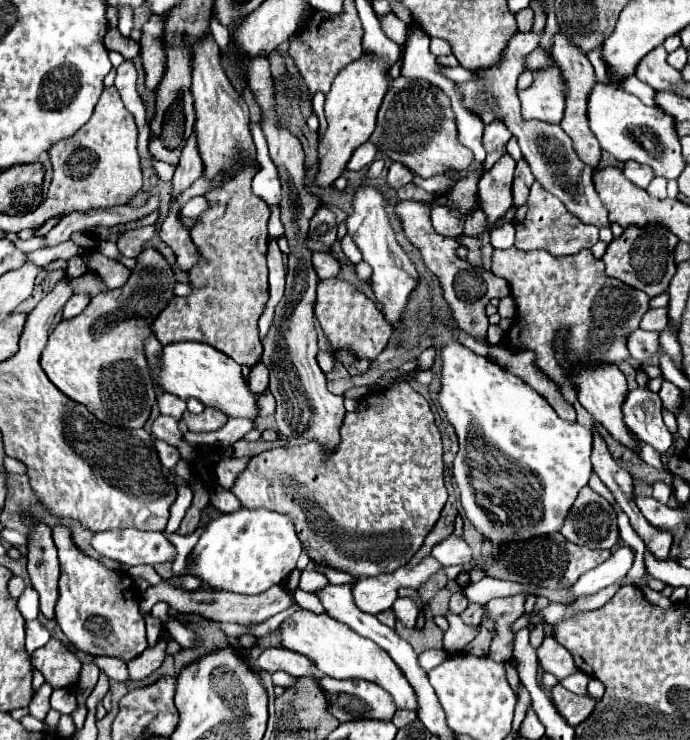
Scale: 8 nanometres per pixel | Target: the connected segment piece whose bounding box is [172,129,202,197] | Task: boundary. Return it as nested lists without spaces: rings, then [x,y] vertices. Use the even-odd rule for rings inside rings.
[[[196,129],[188,137],[180,155],[180,163],[176,165],[174,179],[172,179],[172,185],[174,185],[172,197],[178,195],[182,189],[190,187],[202,175],[202,157],[198,157],[198,143],[194,141],[194,137],[196,137]]]

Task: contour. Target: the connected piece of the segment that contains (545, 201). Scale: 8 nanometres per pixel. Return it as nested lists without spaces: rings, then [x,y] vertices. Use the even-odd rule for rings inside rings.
[[[538,181],[530,187],[528,201],[516,211],[514,217],[516,227],[516,249],[532,251],[532,249],[544,249],[552,255],[572,255],[580,249],[590,249],[598,241],[598,227],[594,225],[582,225],[578,217],[568,213],[568,209],[552,195],[538,185]]]

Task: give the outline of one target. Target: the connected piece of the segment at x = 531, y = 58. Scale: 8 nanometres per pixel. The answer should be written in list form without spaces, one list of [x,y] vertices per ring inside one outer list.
[[[536,47],[530,55],[526,55],[524,65],[526,65],[526,69],[528,69],[528,71],[532,71],[532,73],[536,73],[538,69],[556,67],[556,65],[554,65],[554,59],[550,57],[550,53],[548,53],[546,49],[538,49],[538,47]]]

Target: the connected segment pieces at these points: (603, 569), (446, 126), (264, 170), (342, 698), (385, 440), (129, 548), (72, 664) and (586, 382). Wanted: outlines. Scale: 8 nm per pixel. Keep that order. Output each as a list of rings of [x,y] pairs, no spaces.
[[[620,545],[606,563],[598,565],[596,569],[590,569],[572,587],[568,587],[570,597],[574,597],[574,599],[588,597],[588,595],[594,595],[600,589],[620,581],[630,571],[632,561],[634,561],[632,549],[626,545]]]
[[[396,77],[390,81],[390,89],[384,95],[382,107],[378,111],[378,123],[376,123],[376,129],[370,137],[370,143],[376,145],[378,153],[384,159],[398,161],[422,177],[432,177],[432,175],[438,175],[446,169],[464,171],[470,165],[470,161],[474,159],[470,149],[462,147],[456,139],[456,119],[454,119],[454,113],[450,109],[448,97],[440,89],[436,89],[434,85],[430,85],[428,81],[422,81],[422,79]]]
[[[250,123],[250,129],[252,129],[252,137],[256,143],[256,151],[258,151],[258,163],[260,163],[260,171],[252,179],[252,193],[262,197],[262,201],[266,201],[268,205],[278,205],[280,203],[278,171],[268,157],[268,145],[266,145],[260,125]]]
[[[322,675],[318,679],[318,685],[326,693],[330,715],[334,715],[338,721],[354,719],[390,721],[396,711],[392,697],[374,683],[358,679],[338,681]]]
[[[400,383],[400,385],[396,385],[392,389],[386,389],[386,391],[380,391],[380,393],[366,393],[360,399],[358,409],[352,411],[352,413],[346,413],[346,417],[342,421],[342,427],[340,427],[340,437],[342,437],[340,447],[328,459],[322,457],[322,449],[314,441],[308,441],[306,445],[300,445],[300,447],[270,449],[266,453],[260,453],[260,455],[252,457],[246,471],[242,471],[240,477],[236,479],[236,483],[232,485],[232,493],[240,499],[242,507],[270,509],[270,511],[290,515],[294,519],[294,523],[296,523],[298,537],[300,537],[302,545],[306,547],[312,561],[326,563],[330,567],[342,569],[342,571],[346,571],[346,573],[350,573],[354,577],[374,577],[374,575],[380,575],[380,573],[392,573],[398,567],[406,565],[412,559],[412,555],[420,549],[426,533],[438,521],[440,511],[442,511],[442,507],[444,507],[444,503],[448,499],[448,491],[446,491],[446,483],[444,483],[444,465],[442,465],[442,439],[440,439],[440,431],[438,431],[438,427],[434,423],[434,413],[430,409],[428,401],[420,393],[416,393],[408,383]]]
[[[114,529],[106,533],[94,533],[92,547],[114,561],[126,565],[156,565],[172,561],[176,557],[174,545],[164,533],[140,531],[140,529]]]
[[[54,637],[32,653],[32,665],[44,675],[52,689],[68,689],[78,685],[82,663],[62,641]]]
[[[600,365],[600,367],[574,367],[572,371],[572,379],[578,387],[578,401],[580,405],[592,415],[592,419],[596,423],[600,423],[618,443],[622,443],[624,447],[628,447],[630,451],[634,451],[636,455],[640,455],[640,439],[626,427],[626,423],[622,421],[622,401],[626,401],[626,393],[628,393],[628,385],[626,385],[626,377],[620,373],[615,365]]]

